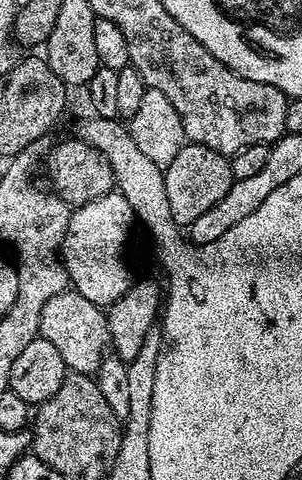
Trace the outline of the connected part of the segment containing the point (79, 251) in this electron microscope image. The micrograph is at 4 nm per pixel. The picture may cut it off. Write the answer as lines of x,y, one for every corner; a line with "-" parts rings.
117,190
71,210
68,233
62,242
62,261
70,274
73,290
88,297
88,301
98,307
106,309
120,301
136,282
136,274
126,260
126,246
130,243
133,227
136,227
136,220
132,205
128,205

